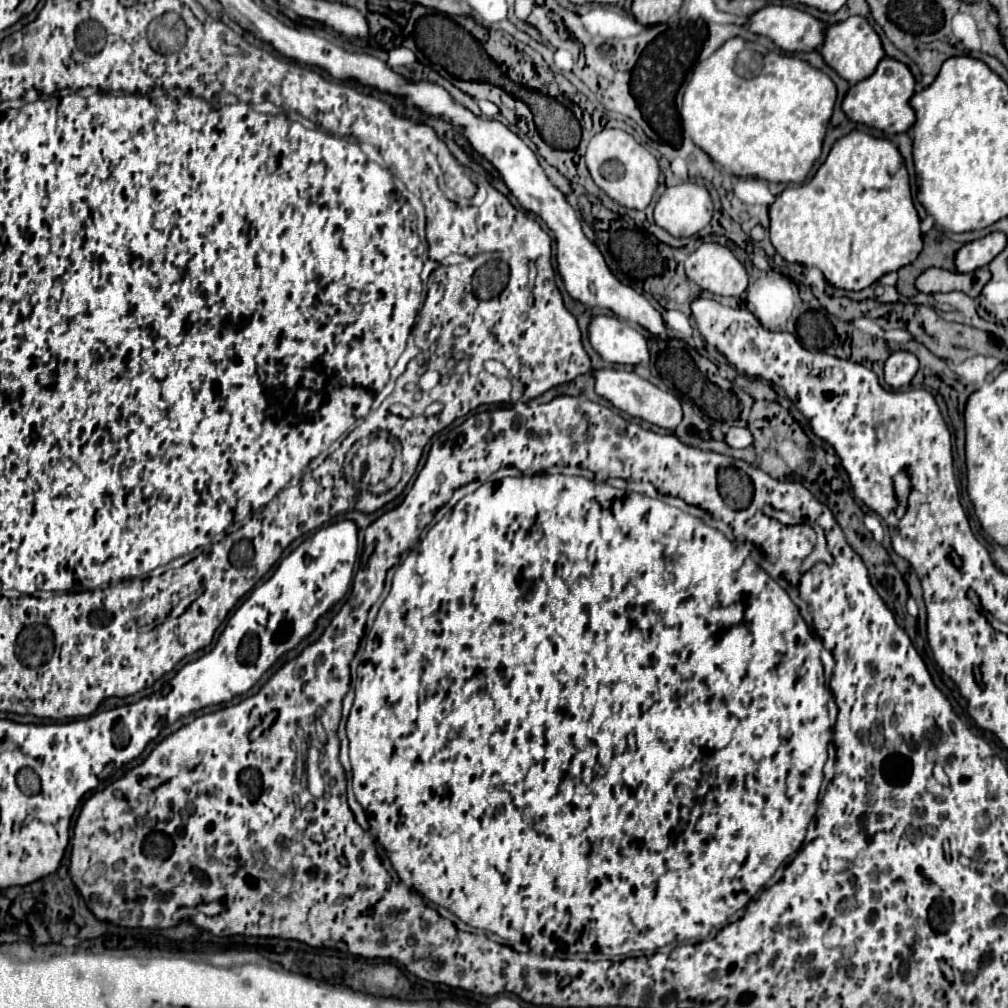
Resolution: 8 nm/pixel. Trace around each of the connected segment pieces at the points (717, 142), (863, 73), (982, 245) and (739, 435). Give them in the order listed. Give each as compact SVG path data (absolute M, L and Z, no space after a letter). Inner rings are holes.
M731 38L723 46L719 46L707 60L696 64L686 81L683 94L683 128L691 136L691 140L711 156L711 160L719 162L721 168L735 176L755 176L769 182L799 184L805 180L821 154L823 136L827 132L837 98L835 84L827 74L813 68L811 64L775 52L769 52L765 56L765 64L759 76L751 80L739 78L733 72L733 66L741 50L743 38Z
M849 16L843 22L837 22L825 30L823 46L819 48L823 60L849 84L859 82L861 78L867 78L877 68L877 62L885 56L881 40L877 32L869 26L869 22L863 16Z
M991 232L985 238L967 242L955 254L957 272L973 272L975 268L987 266L1005 248L1005 242L1007 238L1001 232Z
M731 428L725 436L725 442L733 448L747 448L753 444L753 434L747 428Z

